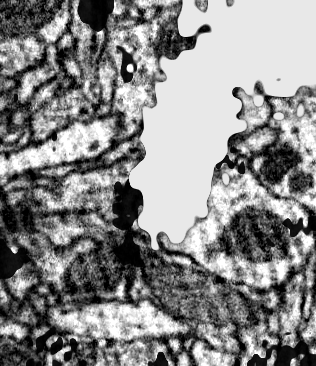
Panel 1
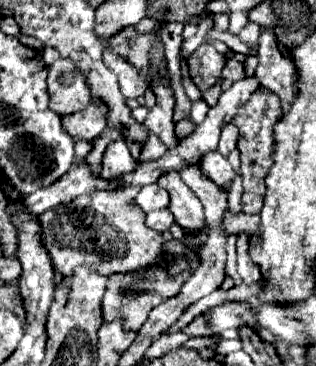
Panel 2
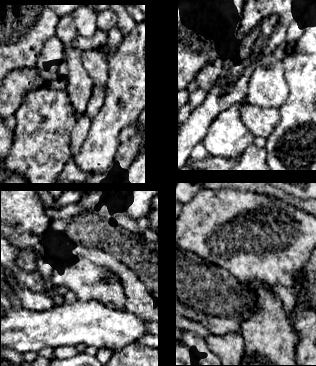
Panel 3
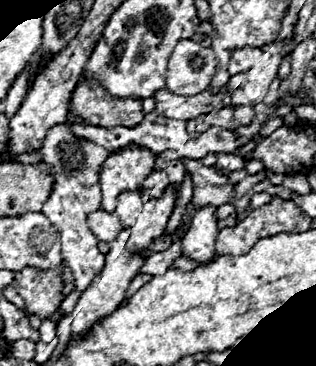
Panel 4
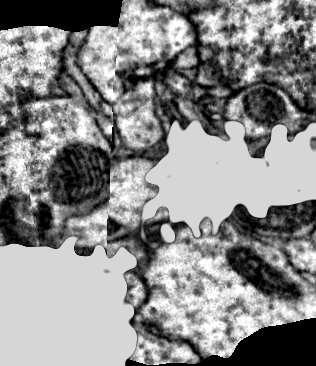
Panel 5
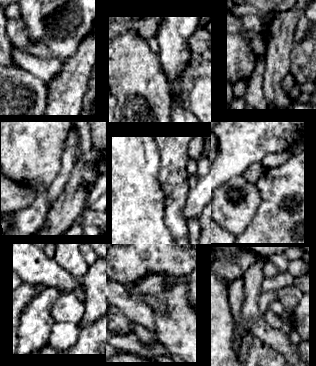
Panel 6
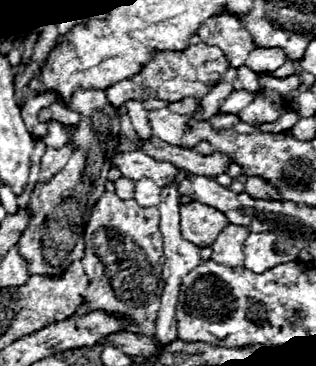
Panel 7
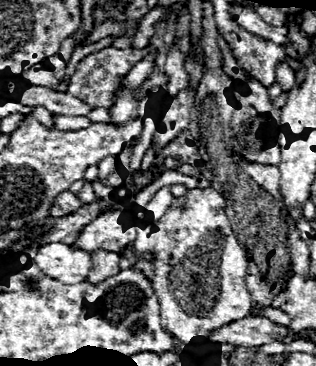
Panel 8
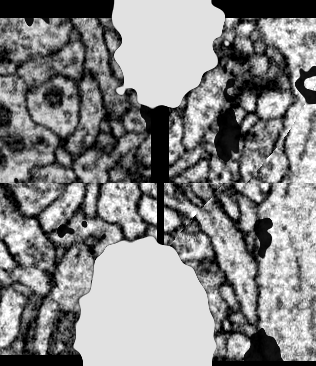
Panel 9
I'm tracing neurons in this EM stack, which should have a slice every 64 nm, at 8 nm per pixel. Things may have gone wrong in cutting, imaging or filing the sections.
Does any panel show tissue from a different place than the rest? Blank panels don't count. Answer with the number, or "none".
5

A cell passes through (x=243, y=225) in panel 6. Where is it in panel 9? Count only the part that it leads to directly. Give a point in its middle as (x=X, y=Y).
(x=54, y=104)

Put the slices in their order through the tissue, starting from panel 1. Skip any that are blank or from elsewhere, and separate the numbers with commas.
1, 8, 3, 7, 2, 6, 4, 9

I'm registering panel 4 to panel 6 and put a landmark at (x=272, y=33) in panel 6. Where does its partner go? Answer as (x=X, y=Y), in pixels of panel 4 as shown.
(x=290, y=104)

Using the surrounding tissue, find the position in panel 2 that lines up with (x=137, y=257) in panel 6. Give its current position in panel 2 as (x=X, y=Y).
(x=163, y=261)

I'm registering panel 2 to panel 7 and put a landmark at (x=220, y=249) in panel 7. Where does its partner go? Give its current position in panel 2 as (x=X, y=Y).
(x=78, y=138)

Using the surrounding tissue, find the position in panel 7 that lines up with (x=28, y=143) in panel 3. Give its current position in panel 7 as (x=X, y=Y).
(x=173, y=60)

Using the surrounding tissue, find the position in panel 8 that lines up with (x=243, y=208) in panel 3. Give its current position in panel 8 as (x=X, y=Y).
(x=176, y=254)

